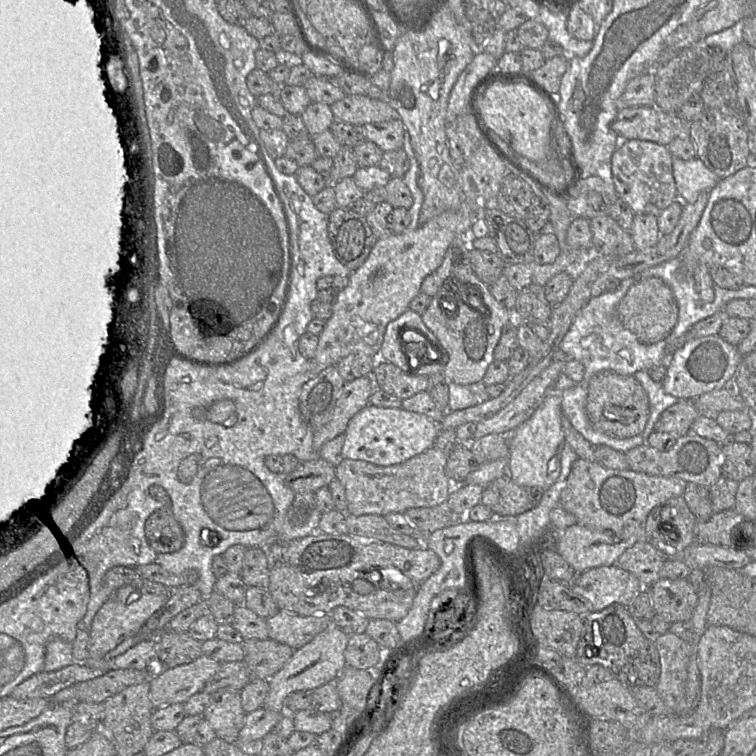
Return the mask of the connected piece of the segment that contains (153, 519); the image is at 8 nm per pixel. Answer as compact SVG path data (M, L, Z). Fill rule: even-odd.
M158 510L146 521L145 537L150 548L157 554L179 551L185 542L185 535L171 510Z

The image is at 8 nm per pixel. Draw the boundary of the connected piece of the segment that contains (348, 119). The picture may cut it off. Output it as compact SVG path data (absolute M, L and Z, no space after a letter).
M345 96L330 107L335 120L355 126L400 119L397 111L386 99L375 99L366 96Z

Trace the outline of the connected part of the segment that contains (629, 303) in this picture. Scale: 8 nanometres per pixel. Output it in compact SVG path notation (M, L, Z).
M658 277L637 280L617 305L617 316L623 327L643 344L665 339L678 321L678 305L672 289Z

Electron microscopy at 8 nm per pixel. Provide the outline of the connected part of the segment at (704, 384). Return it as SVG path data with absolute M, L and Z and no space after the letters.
M719 335L691 339L668 358L666 375L662 381L663 388L666 393L679 400L694 400L704 393L729 386L742 357L736 346Z

